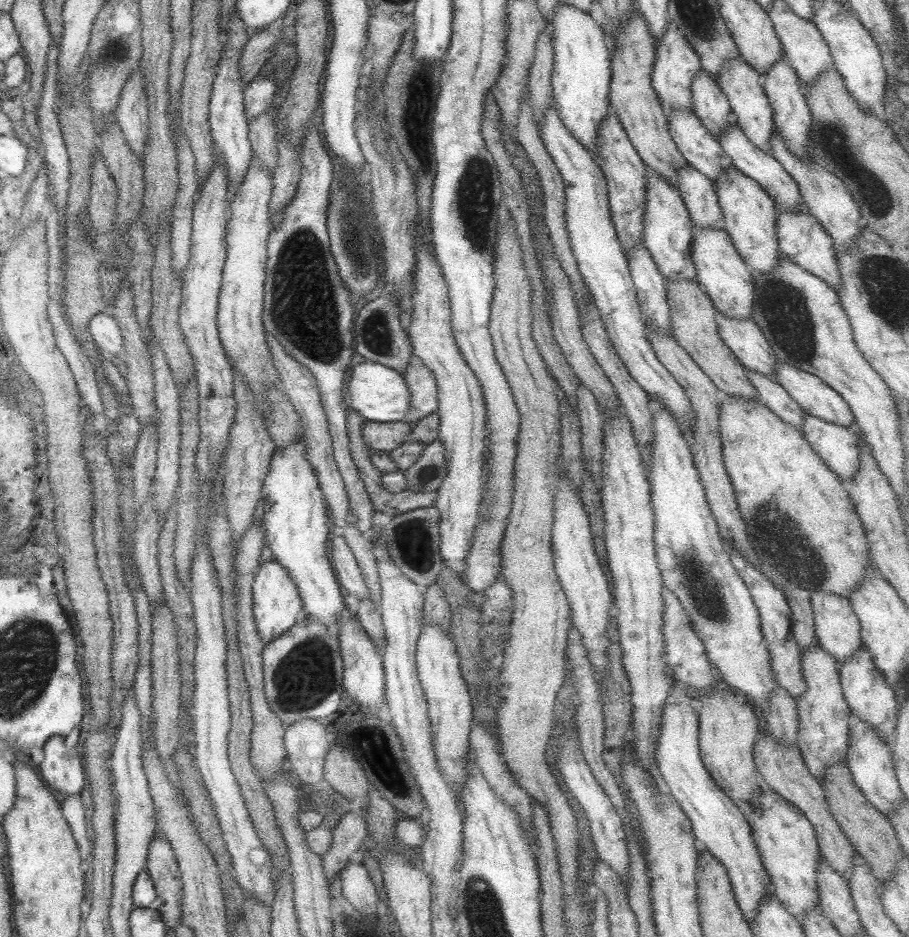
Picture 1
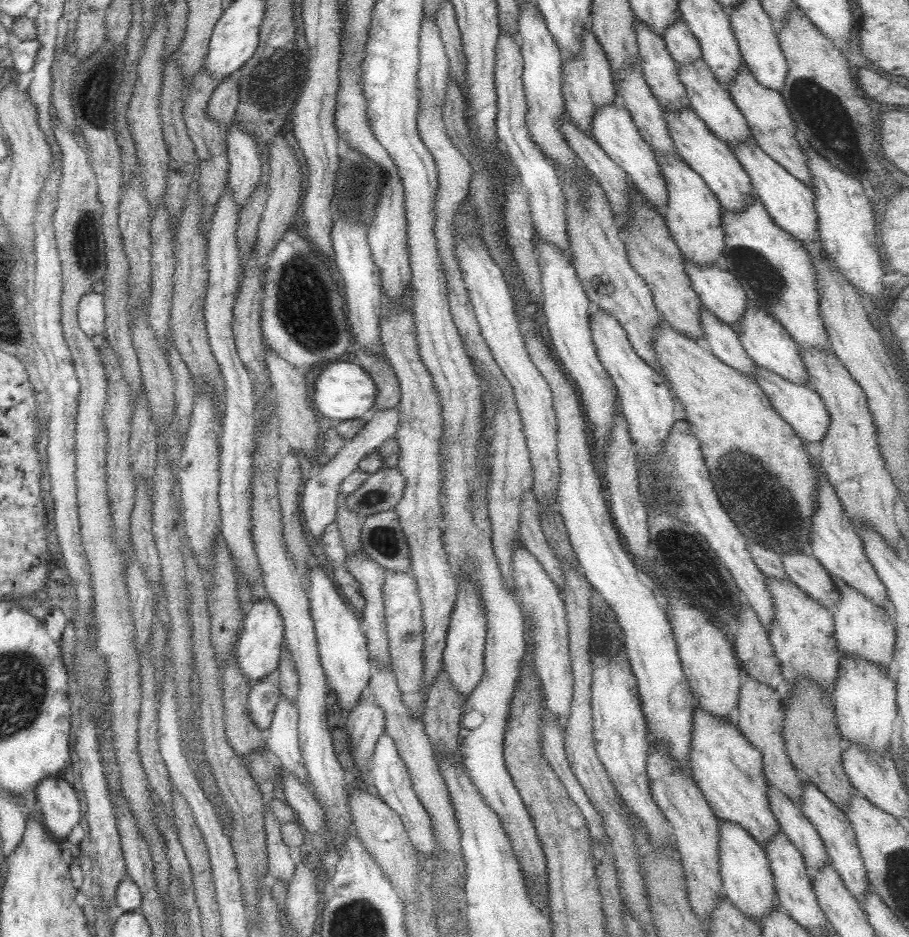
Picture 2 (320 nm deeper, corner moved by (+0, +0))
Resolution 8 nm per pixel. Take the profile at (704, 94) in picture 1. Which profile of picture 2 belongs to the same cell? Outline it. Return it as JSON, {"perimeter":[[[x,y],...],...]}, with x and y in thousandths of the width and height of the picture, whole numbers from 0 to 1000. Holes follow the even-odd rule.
{"perimeter":[[[748,19],[739,21],[732,29],[727,39],[730,50],[745,70],[770,63],[769,46]]]}

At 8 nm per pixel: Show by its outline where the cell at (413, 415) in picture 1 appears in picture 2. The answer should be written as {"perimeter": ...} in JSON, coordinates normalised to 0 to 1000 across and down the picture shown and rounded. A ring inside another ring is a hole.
{"perimeter":[[[437,433],[424,439],[413,439],[410,446],[406,450],[402,450],[399,457],[386,470],[380,471],[380,474],[375,476],[375,480],[371,482],[371,487],[362,489],[360,493],[352,494],[336,517],[332,517],[329,540],[331,552],[333,552],[333,561],[336,561],[338,568],[342,569],[342,572],[344,572],[351,583],[353,583],[352,568],[355,568],[355,564],[367,556],[371,544],[370,534],[375,514],[386,504],[389,504],[393,499],[393,493],[397,489],[402,489],[404,485],[413,481],[413,478],[417,478],[424,470],[433,466],[435,461],[437,461],[437,455],[439,455]]]}

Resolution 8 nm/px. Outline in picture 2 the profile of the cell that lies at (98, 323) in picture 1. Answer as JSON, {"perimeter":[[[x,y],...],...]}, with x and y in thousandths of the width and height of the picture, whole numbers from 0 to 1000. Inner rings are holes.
{"perimeter":[[[91,313],[84,327],[84,343],[89,354],[98,361],[111,358],[114,352],[114,318],[112,313]]]}

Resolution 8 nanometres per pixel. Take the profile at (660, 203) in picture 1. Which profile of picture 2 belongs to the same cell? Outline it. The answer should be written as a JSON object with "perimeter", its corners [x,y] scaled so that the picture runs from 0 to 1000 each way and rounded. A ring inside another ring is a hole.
{"perimeter":[[[670,110],[658,113],[649,128],[649,145],[663,162],[689,186],[692,194],[719,222],[729,224],[733,217],[732,193],[728,191],[721,165],[715,156],[705,147],[693,122]]]}

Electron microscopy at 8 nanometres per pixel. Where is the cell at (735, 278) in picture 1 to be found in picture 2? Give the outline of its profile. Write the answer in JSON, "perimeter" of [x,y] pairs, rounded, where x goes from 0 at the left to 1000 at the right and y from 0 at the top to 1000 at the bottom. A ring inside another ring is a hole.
{"perimeter":[[[723,161],[719,165],[733,196],[733,217],[728,232],[750,275],[766,283],[792,280],[796,264],[796,250],[793,244],[795,224],[789,210],[778,201],[774,192],[749,170],[740,165],[728,165]]]}

